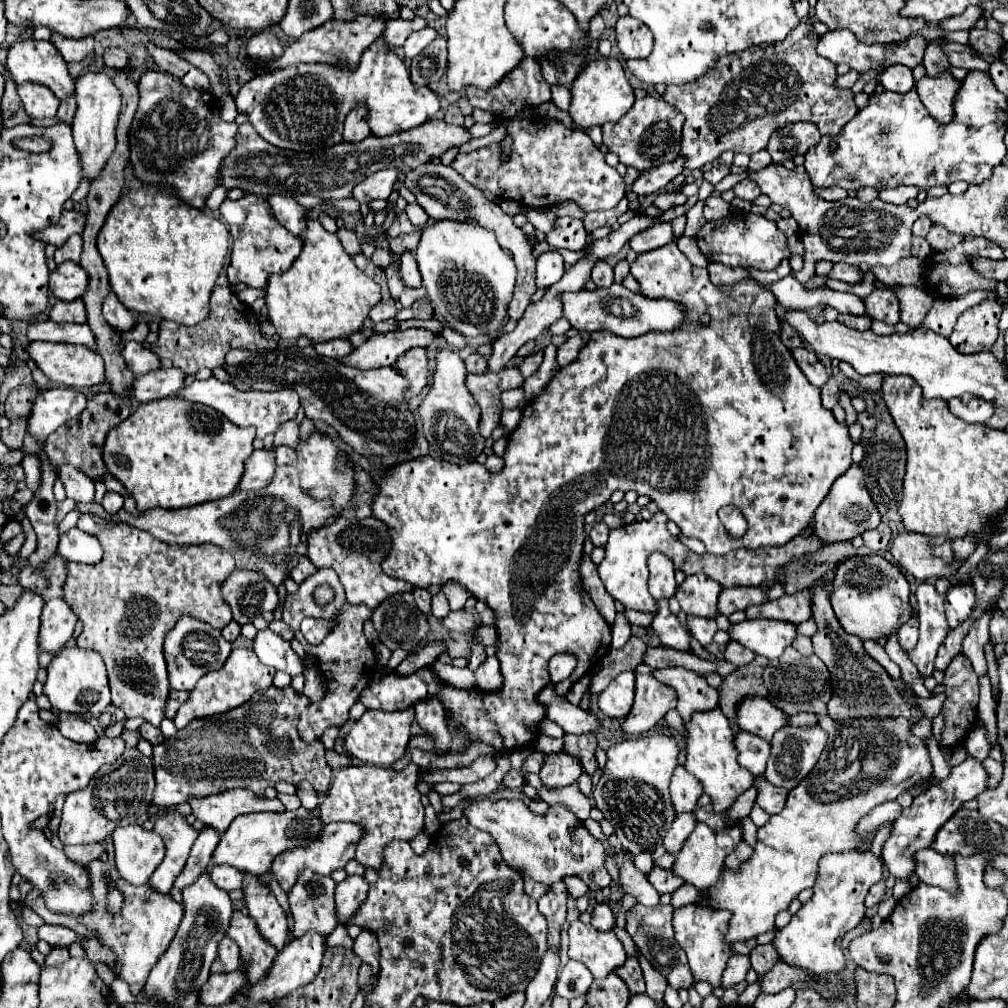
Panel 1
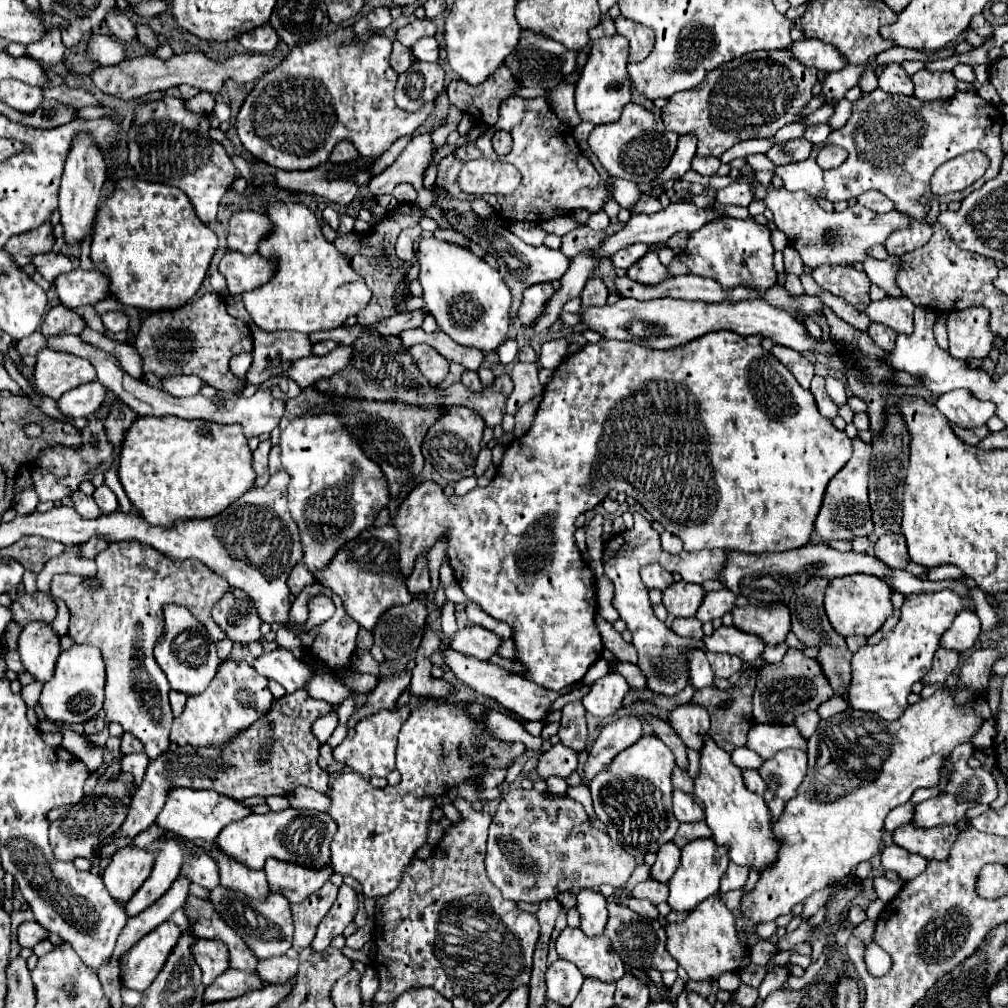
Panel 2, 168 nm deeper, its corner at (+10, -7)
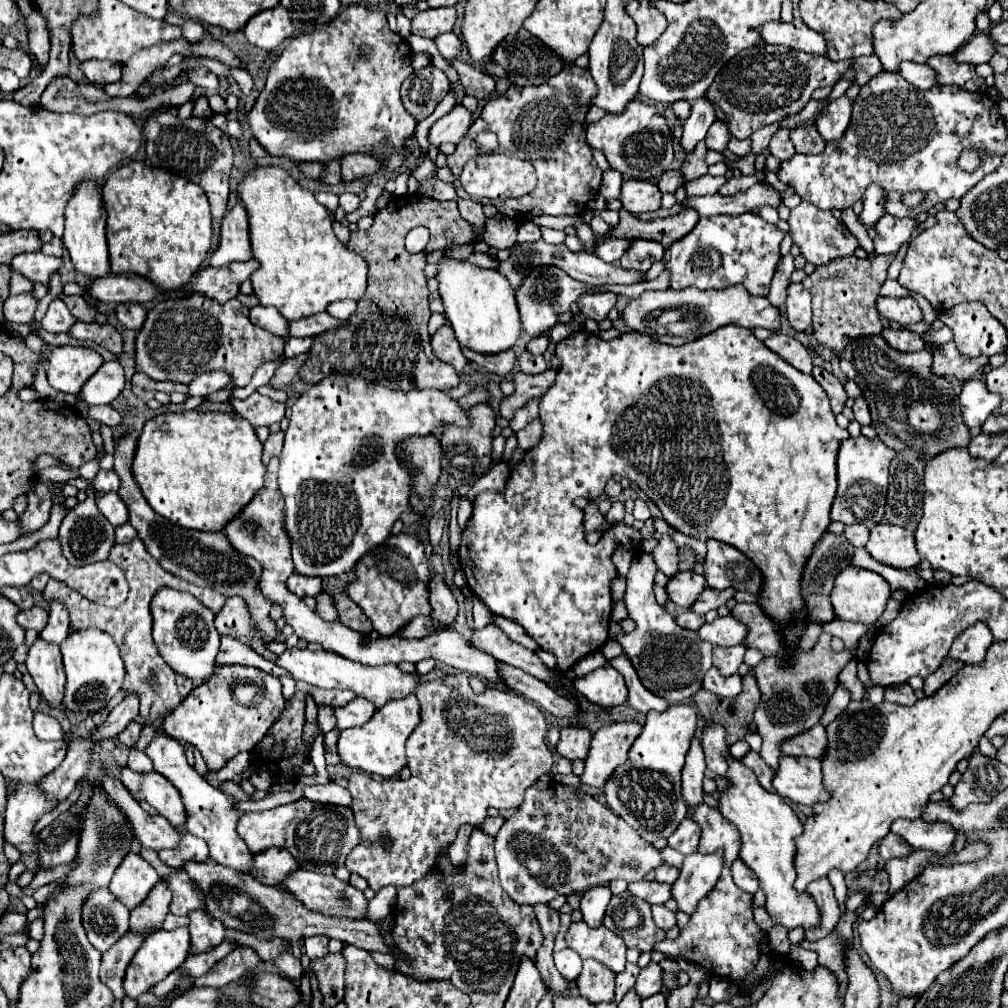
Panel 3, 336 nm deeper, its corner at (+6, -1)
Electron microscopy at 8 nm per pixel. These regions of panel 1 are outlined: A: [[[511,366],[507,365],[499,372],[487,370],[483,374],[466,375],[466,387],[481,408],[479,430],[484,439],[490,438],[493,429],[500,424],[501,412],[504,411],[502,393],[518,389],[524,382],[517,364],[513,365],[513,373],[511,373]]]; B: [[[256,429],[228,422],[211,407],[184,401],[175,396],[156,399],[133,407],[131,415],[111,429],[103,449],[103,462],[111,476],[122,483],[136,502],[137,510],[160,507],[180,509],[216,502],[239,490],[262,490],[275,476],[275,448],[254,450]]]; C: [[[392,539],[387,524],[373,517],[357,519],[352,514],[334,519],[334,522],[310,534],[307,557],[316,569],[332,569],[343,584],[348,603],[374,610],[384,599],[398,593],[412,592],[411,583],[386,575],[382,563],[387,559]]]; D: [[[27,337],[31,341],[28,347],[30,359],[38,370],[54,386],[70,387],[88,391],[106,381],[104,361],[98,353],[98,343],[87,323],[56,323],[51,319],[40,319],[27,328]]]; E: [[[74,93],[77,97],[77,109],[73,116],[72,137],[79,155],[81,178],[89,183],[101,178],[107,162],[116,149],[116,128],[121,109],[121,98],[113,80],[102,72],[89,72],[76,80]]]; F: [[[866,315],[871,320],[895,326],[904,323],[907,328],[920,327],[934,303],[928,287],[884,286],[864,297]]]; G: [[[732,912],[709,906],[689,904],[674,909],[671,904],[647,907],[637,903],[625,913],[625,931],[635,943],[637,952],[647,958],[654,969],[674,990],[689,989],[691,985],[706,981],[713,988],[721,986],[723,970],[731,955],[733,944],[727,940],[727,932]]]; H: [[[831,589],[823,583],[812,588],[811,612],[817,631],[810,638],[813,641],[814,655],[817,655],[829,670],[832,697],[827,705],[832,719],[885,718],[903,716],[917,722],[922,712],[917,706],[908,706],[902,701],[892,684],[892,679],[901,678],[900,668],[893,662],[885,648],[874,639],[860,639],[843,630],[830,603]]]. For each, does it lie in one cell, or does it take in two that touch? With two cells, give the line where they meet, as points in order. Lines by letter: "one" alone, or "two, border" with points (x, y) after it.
A: one
B: two, border (254, 450), (245, 462), (242, 477), (237, 485), (238, 488)
C: one
D: two, border (31, 342), (39, 339), (52, 342), (83, 344), (97, 352)
E: one
F: two, border (893, 287), (894, 296), (898, 300), (900, 321)
G: two, border (674, 909), (671, 916), (673, 936), (685, 954), (687, 966), (695, 982)
H: two, border (862, 640), (862, 647), (892, 678)

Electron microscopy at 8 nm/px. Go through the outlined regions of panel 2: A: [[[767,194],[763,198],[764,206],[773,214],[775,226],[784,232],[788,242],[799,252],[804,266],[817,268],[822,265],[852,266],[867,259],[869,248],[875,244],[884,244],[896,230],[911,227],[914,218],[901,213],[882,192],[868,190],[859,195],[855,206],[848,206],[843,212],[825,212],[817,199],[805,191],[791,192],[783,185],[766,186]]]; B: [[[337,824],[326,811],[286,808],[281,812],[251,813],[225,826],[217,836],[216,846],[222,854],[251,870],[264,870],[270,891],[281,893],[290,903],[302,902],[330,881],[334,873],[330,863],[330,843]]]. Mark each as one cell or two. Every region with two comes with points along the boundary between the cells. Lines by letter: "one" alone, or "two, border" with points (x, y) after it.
A: two, border (857, 203), (861, 203), (877, 213), (894, 209)
B: two, border (329, 863), (321, 868), (314, 868), (269, 857), (264, 862), (264, 869)

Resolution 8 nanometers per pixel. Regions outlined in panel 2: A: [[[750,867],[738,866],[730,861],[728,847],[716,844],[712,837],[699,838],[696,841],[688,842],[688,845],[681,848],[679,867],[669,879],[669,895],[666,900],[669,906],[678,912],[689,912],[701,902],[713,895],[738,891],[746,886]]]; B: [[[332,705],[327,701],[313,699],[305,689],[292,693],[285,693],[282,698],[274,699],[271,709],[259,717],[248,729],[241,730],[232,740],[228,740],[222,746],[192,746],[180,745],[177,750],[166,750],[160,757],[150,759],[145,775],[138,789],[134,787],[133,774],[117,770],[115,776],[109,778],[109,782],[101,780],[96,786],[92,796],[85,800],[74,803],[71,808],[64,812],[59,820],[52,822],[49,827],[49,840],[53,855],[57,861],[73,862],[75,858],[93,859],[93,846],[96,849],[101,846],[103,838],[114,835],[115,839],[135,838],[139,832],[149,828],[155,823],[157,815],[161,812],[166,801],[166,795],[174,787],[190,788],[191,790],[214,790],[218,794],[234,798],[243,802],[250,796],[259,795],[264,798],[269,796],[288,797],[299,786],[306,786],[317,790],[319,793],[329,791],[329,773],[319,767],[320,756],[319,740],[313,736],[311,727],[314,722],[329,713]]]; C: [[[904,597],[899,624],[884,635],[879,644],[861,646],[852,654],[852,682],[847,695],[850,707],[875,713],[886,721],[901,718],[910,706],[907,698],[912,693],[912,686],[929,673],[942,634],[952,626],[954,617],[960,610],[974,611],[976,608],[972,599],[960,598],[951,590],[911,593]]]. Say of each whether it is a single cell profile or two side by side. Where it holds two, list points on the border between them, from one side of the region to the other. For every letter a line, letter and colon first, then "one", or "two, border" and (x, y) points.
A: two, border (729, 860), (719, 880), (720, 892)
B: two, border (133, 789), (126, 818), (114, 834)
C: one

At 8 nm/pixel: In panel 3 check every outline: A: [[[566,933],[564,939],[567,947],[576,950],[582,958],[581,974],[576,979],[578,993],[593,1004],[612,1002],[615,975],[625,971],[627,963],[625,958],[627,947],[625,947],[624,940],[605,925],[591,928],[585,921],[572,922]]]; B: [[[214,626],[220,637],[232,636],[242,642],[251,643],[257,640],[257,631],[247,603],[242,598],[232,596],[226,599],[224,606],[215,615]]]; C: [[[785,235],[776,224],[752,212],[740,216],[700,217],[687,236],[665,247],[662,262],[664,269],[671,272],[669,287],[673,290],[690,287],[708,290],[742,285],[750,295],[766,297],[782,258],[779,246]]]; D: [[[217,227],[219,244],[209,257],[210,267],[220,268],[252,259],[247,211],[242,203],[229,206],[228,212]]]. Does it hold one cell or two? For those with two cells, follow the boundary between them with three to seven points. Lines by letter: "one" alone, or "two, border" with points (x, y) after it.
A: two, border (582, 960), (587, 958), (597, 959), (616, 972)
B: one
C: one
D: one

